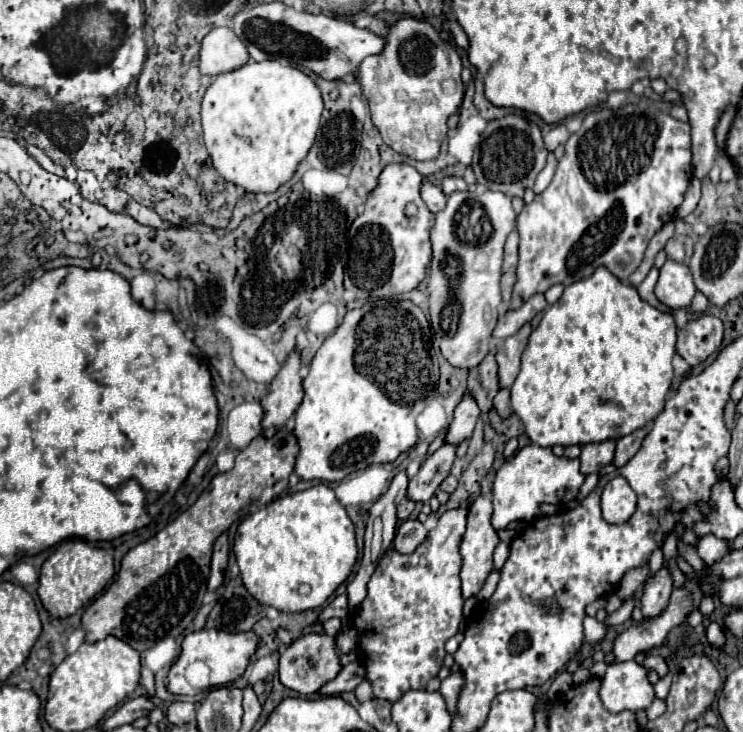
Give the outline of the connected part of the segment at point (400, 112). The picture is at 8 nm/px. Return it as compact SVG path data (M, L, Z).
M413 17L399 19L385 39L387 45L383 53L367 57L357 71L363 95L367 97L371 107L373 125L379 129L383 141L397 153L417 161L435 159L439 155L441 141L447 137L447 117L457 113L463 101L465 87L461 81L461 57L451 43L439 37L431 23Z

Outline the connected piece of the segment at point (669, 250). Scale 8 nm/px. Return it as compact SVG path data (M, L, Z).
M669 239L665 245L665 253L669 259L673 259L677 263L683 263L683 259L685 259L685 247L679 239Z

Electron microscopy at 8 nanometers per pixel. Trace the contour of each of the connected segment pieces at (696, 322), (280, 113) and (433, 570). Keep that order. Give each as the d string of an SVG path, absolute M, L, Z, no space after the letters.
M699 315L677 329L677 353L691 365L703 363L721 347L723 323L713 315Z
M249 61L241 69L217 75L201 103L203 137L213 167L225 181L243 187L249 193L277 191L293 177L297 165L307 157L309 149L313 147L315 135L321 129L323 110L323 99L313 79L301 69L287 65L287 61Z
M459 507L441 515L437 527L429 531L427 539L409 555L401 555L395 549L389 549L371 581L367 583L367 597L359 605L359 611L353 613L351 625L357 631L357 647L359 647L359 661L365 667L365 677L373 687L373 695L385 701L399 701L405 691L411 689L425 689L427 683L437 677L443 657L445 657L445 641L451 639L463 621L463 597L461 597L461 581L459 581L459 541L465 533L465 517L467 507Z

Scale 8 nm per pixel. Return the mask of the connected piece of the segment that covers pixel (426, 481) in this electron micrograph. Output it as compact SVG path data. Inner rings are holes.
M447 445L429 455L427 461L421 465L419 473L409 481L407 499L415 503L427 503L435 495L435 489L441 485L441 481L449 475L453 461L455 449L447 449Z

